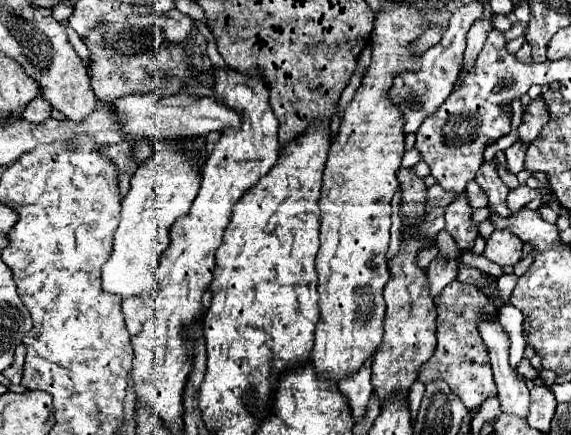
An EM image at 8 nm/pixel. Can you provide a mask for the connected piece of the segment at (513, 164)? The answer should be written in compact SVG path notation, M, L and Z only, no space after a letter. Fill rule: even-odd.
M515 141L507 151L505 151L505 157L507 157L507 169L509 173L519 173L523 169L523 159L525 159L525 149L527 145Z

